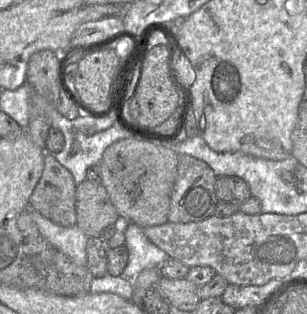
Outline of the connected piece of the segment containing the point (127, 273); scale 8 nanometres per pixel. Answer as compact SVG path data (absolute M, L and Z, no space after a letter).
M119 216L114 227L117 232L125 232L125 246L129 251L128 264L120 277L134 280L143 270L161 267L170 258L148 239L143 232L144 228L131 223L127 218Z

